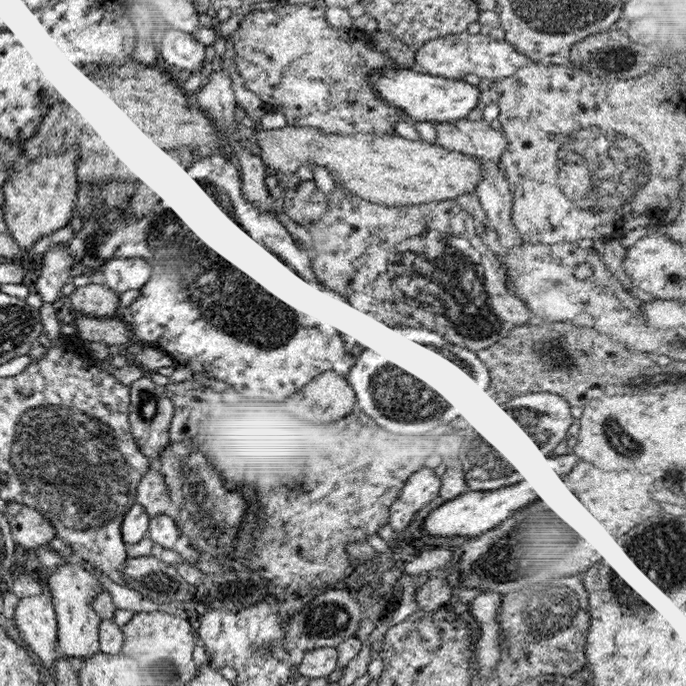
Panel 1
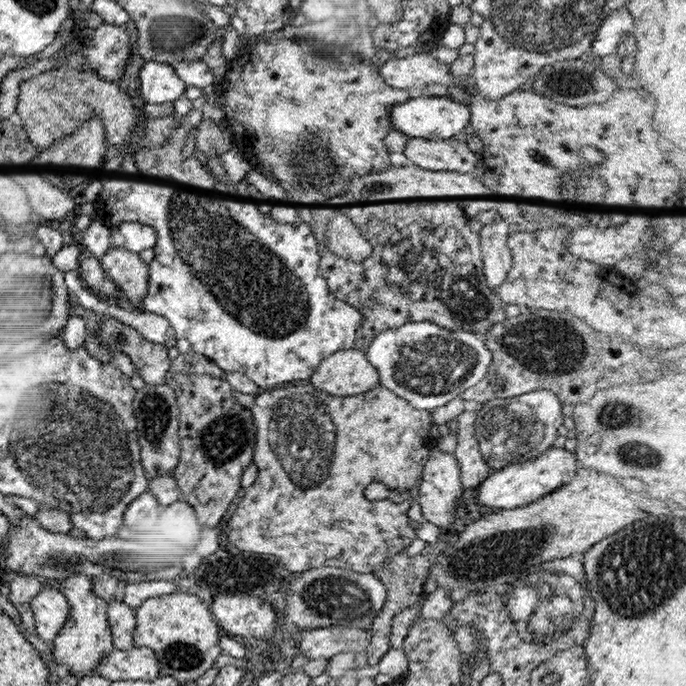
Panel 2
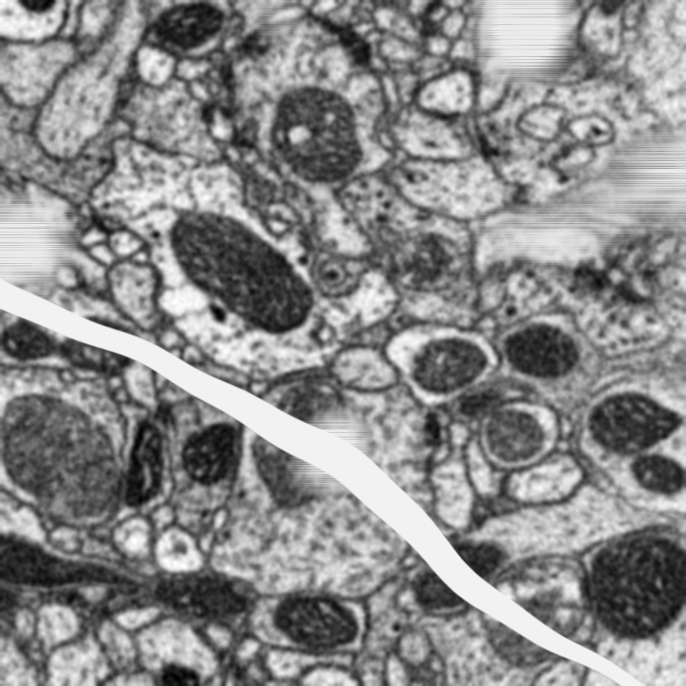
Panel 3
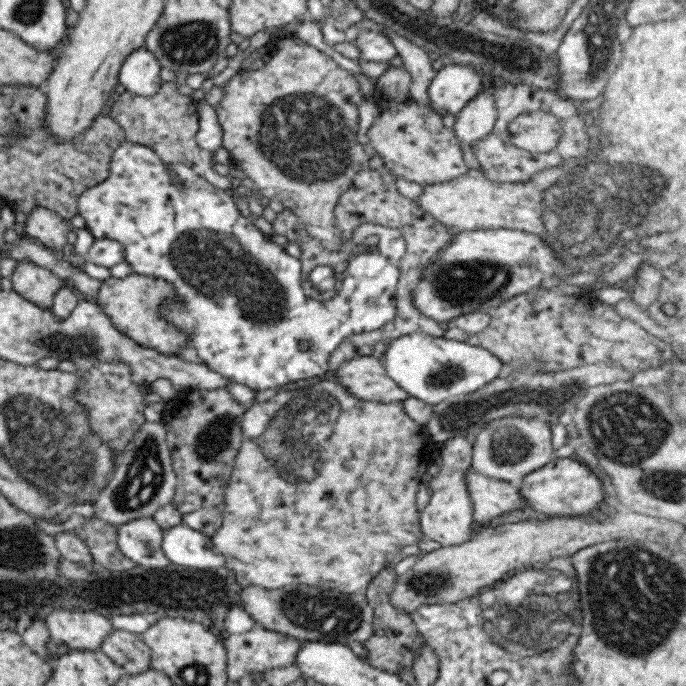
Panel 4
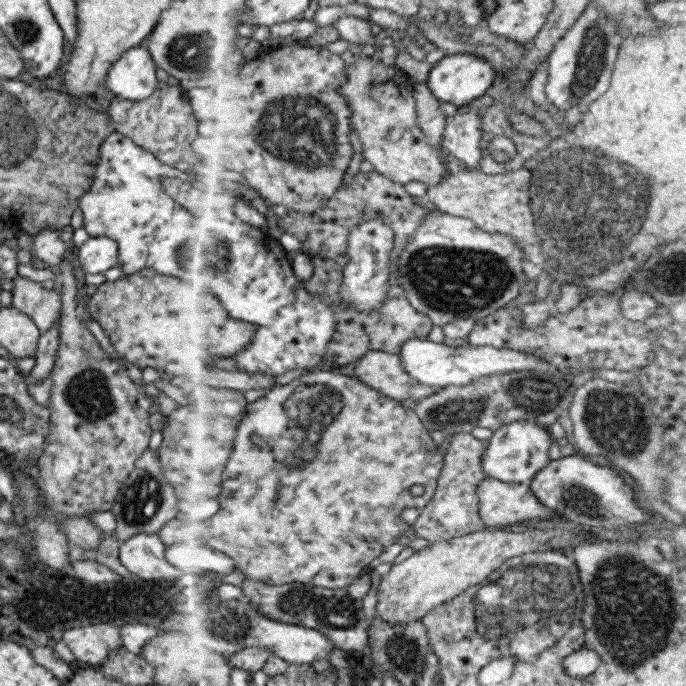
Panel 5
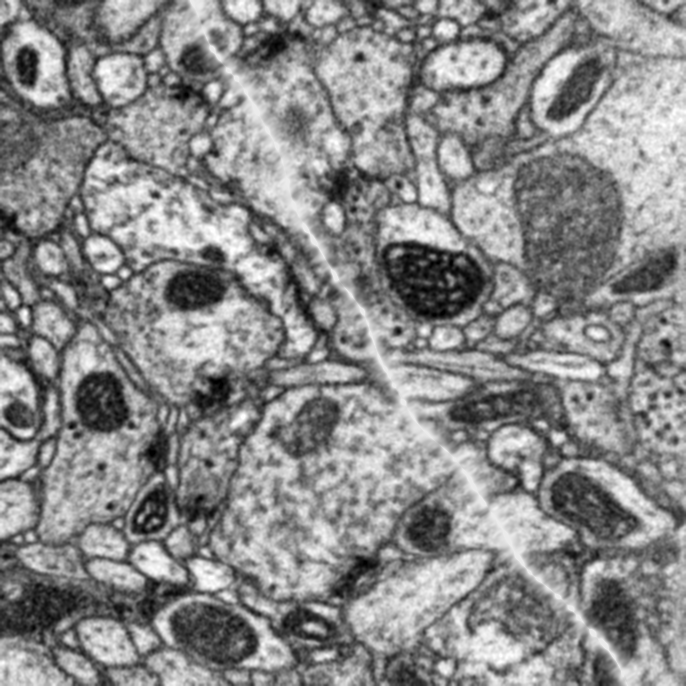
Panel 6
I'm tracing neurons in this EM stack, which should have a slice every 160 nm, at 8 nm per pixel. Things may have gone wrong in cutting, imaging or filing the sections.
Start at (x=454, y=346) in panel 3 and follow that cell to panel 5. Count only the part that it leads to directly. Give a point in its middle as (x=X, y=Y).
(x=432, y=364)

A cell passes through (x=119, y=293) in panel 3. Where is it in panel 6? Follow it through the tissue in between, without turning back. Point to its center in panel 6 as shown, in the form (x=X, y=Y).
(x=192, y=330)

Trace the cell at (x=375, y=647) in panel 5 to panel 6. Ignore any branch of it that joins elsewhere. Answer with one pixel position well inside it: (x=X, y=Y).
(x=412, y=684)

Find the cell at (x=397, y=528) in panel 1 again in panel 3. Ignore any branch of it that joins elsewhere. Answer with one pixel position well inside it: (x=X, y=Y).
(x=454, y=498)

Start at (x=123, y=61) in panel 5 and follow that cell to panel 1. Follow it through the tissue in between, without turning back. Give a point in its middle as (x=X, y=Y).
(x=179, y=49)

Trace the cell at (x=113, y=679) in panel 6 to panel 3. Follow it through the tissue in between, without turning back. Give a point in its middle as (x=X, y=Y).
(x=118, y=645)

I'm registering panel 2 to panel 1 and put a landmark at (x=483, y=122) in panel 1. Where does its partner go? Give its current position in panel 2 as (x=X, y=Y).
(x=465, y=143)

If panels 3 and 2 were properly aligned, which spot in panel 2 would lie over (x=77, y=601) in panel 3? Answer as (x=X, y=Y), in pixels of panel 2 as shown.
(x=81, y=590)

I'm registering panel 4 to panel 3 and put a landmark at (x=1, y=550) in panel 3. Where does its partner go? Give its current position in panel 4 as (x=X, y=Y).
(x=5, y=545)

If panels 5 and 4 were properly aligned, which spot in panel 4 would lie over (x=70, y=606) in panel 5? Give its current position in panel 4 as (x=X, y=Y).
(x=70, y=601)

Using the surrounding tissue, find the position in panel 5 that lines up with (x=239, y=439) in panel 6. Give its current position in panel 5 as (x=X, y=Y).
(x=233, y=438)

